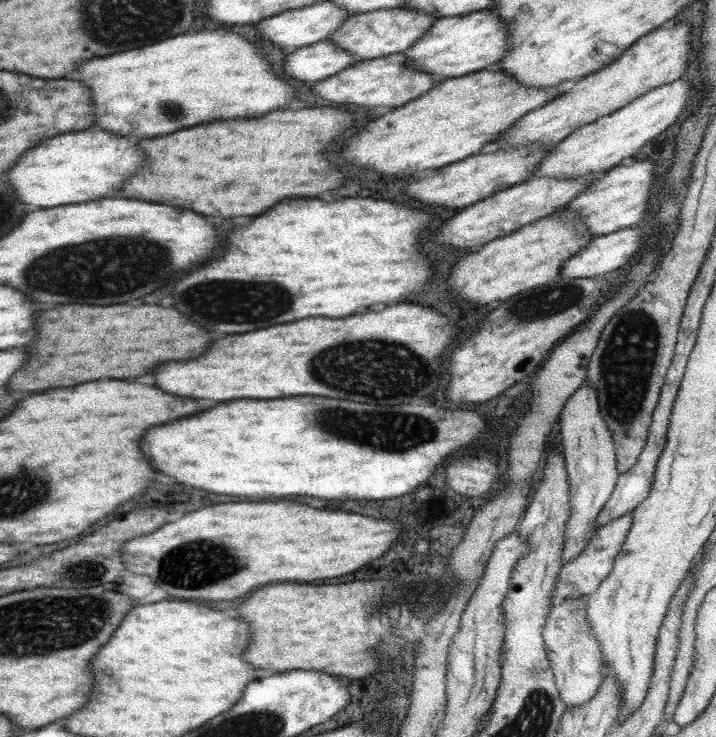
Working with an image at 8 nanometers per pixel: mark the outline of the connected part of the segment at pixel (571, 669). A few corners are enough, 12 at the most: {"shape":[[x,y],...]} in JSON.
{"shape":[[585,598],[553,604],[547,660],[565,711],[602,684]]}

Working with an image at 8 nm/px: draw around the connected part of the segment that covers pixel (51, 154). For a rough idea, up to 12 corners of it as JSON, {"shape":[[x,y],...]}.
{"shape":[[83,129],[27,150],[7,178],[39,208],[111,194],[135,142]]}

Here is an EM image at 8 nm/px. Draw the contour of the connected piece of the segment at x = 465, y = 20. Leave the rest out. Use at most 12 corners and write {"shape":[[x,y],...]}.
{"shape":[[488,9],[438,18],[401,55],[437,84],[507,50]]}

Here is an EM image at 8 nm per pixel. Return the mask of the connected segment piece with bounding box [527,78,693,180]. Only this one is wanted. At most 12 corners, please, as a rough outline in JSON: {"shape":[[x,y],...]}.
{"shape":[[679,78],[579,127],[529,177],[618,166],[687,108]]}

